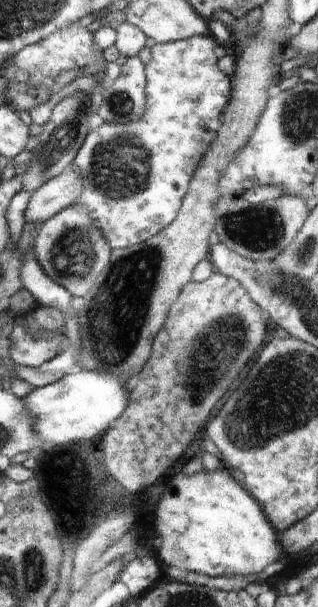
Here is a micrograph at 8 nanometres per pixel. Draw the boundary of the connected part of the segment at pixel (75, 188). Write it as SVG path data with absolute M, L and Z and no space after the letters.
M71 164L68 165L64 172L46 181L32 193L23 219L28 224L50 220L52 216L76 202L81 186L80 176L76 176Z

